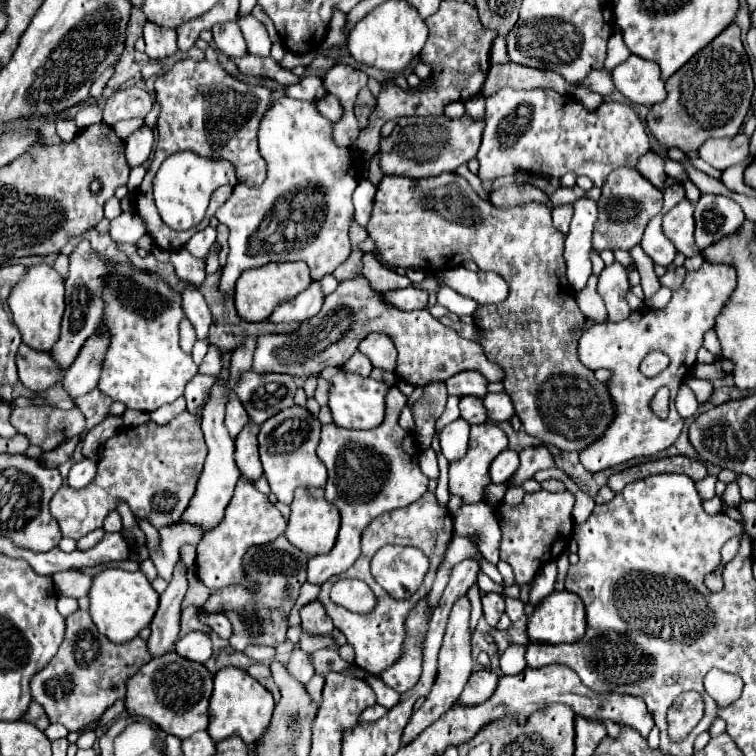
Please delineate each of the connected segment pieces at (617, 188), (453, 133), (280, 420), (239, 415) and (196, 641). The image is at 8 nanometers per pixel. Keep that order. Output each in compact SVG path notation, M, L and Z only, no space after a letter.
M620 167L612 171L602 185L602 195L598 199L598 221L594 225L594 251L600 253L602 249L624 249L630 251L640 243L640 237L656 213L662 209L662 191L650 185L636 169Z
M446 115L400 117L394 131L380 139L380 169L384 175L402 175L412 179L452 173L462 163L476 157L482 131L484 119L472 119L470 115L462 115L458 119L450 119Z
M290 407L280 411L276 417L266 421L260 429L260 459L264 465L264 475L270 483L272 493L278 501L290 505L294 491L298 487L324 487L326 483L326 467L316 455L316 447L320 441L320 421L312 417L306 407Z
M234 395L230 397L230 401L226 405L226 421L224 423L226 423L230 437L236 437L242 431L242 427L248 423L248 413L244 411L240 399Z
M192 631L192 633L184 635L176 643L176 653L182 655L182 657L186 657L186 659L190 659L190 661L204 663L212 655L210 635L204 633L204 631Z

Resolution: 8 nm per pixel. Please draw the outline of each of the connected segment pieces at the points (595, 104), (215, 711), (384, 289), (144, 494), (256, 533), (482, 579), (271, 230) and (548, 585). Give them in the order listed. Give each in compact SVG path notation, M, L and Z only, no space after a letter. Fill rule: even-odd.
M587 87L578 88L575 96L588 111L596 110L604 102L604 98L600 94Z
M222 667L216 675L214 675L214 691L210 697L210 707L208 707L208 715L210 715L210 723L208 723L208 735L214 741L222 741L226 737L240 737L246 743L256 741L264 729L270 723L274 711L274 701L272 695L254 681L254 677L248 677L248 673L244 669L238 667Z
M374 253L362 255L362 263L364 263L364 267L362 267L364 277L370 281L372 289L378 291L378 293L388 293L388 291L392 291L392 289L404 289L404 287L412 285L408 277L398 275L394 269L382 265L382 263L374 257Z
M188 411L162 427L152 421L138 427L124 427L124 433L114 433L106 441L94 481L84 489L64 485L52 497L50 511L60 523L62 535L72 539L80 539L102 527L104 517L116 507L118 499L124 499L138 519L146 519L154 527L176 523L194 497L204 459L206 443L200 421Z
M240 479L234 497L226 507L224 519L220 521L220 525L216 525L216 529L208 531L198 543L198 557L196 557L198 577L208 589L222 589L232 583L242 583L244 581L242 557L246 549L252 545L270 543L278 539L284 531L286 531L286 519L282 517L282 513L270 503L266 495L256 491L250 481Z
M482 571L478 573L478 587L480 587L482 591L486 591L486 593L488 593L488 591L496 591L496 593L502 591L502 587L496 585L496 583L494 583L486 573L482 573Z
M282 97L272 109L264 113L260 121L258 147L267 165L266 180L254 189L234 185L230 199L216 211L216 219L230 227L230 253L220 279L222 291L232 291L242 271L272 261L304 261L310 267L310 277L320 281L322 277L332 275L334 269L344 263L352 251L348 227L354 215L352 191L358 185L360 161L350 161L348 149L332 143L332 121L322 117L314 109L314 103Z
M550 561L542 567L542 577L536 577L532 583L532 597L530 603L536 605L540 599L544 599L546 595L550 595L554 591L554 581L556 581L556 563Z

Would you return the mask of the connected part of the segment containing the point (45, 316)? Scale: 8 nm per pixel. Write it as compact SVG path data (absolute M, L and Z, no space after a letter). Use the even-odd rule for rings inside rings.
M48 263L32 265L26 269L24 277L20 279L20 285L12 289L8 297L8 307L12 311L14 323L22 333L22 341L30 345L32 349L52 349L58 341L60 333L60 321L64 315L64 279L62 275Z

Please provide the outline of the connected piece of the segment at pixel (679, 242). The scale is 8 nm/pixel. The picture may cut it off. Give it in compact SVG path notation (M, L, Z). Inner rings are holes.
M684 199L672 211L664 215L664 223L662 223L664 235L686 257L692 257L698 253L696 243L694 243L694 217L692 215L694 215L694 205Z

